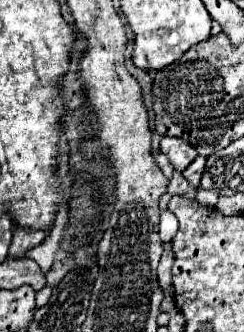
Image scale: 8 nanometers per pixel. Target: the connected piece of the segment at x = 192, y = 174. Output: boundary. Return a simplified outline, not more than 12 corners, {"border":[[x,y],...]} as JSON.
{"border":[[205,157],[195,161],[183,171],[193,187],[199,187]]}

